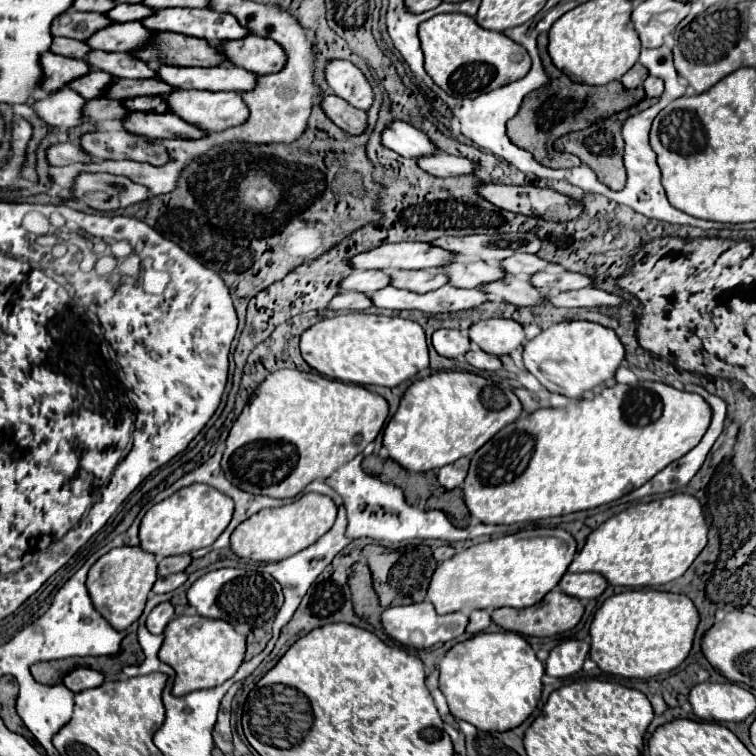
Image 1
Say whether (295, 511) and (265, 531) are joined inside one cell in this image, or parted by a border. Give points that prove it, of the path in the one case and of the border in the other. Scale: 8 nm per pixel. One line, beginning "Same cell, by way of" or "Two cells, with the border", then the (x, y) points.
Same cell, by way of (280, 524)

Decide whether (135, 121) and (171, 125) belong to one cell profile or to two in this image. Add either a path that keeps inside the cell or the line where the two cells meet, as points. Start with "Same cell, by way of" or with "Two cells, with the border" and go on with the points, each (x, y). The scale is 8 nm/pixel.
Same cell, by way of (153, 128)

